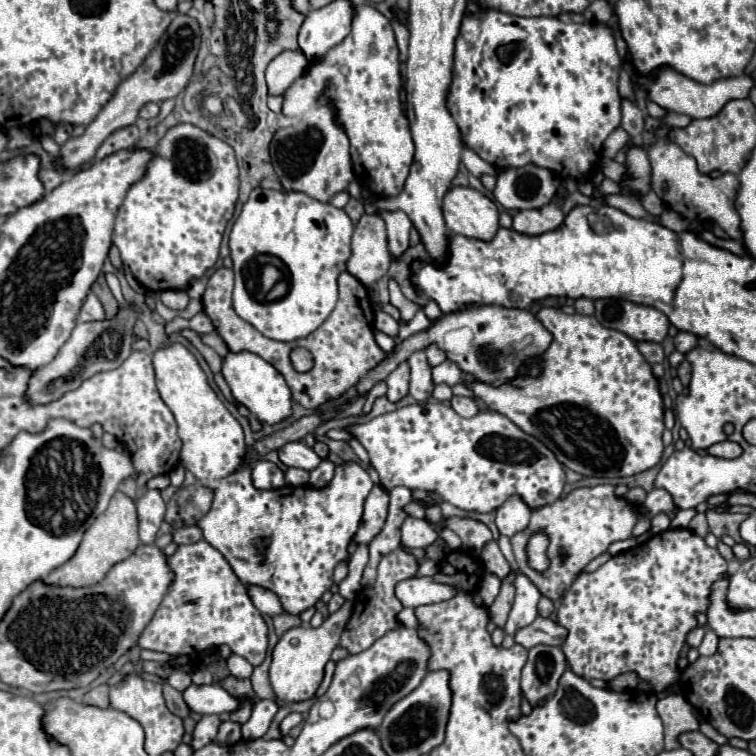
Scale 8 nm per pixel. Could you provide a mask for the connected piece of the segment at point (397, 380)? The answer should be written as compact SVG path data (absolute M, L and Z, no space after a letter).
M402 362L388 378L386 378L386 386L388 386L388 392L386 392L386 398L390 402L400 402L406 394L408 394L408 374L410 374L410 368L406 362Z

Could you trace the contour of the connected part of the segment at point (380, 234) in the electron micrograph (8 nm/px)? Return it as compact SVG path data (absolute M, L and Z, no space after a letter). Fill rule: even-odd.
M364 214L352 236L348 272L356 276L356 280L360 280L366 288L370 288L388 272L390 260L384 220L380 216Z

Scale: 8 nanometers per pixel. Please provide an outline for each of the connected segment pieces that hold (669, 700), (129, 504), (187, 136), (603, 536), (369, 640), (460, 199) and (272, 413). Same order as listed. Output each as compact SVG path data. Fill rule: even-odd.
M670 694L662 700L658 700L656 710L664 722L664 744L666 750L676 750L680 748L678 736L684 732L700 730L700 724L694 716L694 708L684 700L680 694Z
M116 492L110 500L108 510L104 514L100 514L96 518L96 522L86 530L76 554L66 564L52 570L44 578L44 582L54 584L54 586L76 586L76 588L78 586L92 586L92 584L100 582L114 564L126 560L138 546L140 546L140 538L138 538L136 502L122 492Z
M194 124L172 126L152 152L146 174L134 182L116 212L112 242L120 250L122 262L148 292L188 290L192 282L206 276L220 256L220 242L226 224L234 216L238 200L238 166L234 150L220 138Z
M602 484L602 486L594 486L594 488L578 488L578 490L570 492L566 498L556 500L554 504L544 506L540 510L534 510L528 528L518 532L516 536L512 536L510 542L512 542L512 550L514 550L520 572L524 572L546 598L558 600L564 596L564 592L570 588L576 574L580 574L588 562L592 562L596 556L604 554L610 544L630 538L634 524L636 524L636 508L632 504L628 504L626 500L618 498L614 494L614 486ZM536 532L544 532L550 540L548 552L546 552L550 564L544 572L536 572L528 564L526 546L528 546L528 540ZM560 550L566 552L566 560L558 558Z
M398 548L386 556L382 556L380 564L378 564L378 578L374 582L374 586L370 586L368 590L362 590L356 600L354 600L354 608L352 608L352 616L346 624L346 630L342 632L340 638L340 646L348 650L348 654L360 654L364 650L368 650L378 638L382 638L384 634L388 634L392 628L398 628L400 622L396 620L398 612L404 608L400 604L400 600L396 600L396 584L400 580L408 580L414 578L418 572L418 560L412 552Z
M450 188L444 196L442 212L450 234L462 234L488 242L500 228L496 204L474 188Z
M228 352L228 356L222 360L222 376L228 382L232 396L250 410L260 422L264 424L278 424L292 416L292 392L282 378L282 374L268 362L264 362L260 356L252 352Z

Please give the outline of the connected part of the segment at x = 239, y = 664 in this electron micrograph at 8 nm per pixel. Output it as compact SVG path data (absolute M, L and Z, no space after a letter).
M232 654L230 658L228 658L228 670L230 670L230 674L234 676L234 678L238 678L238 680L246 680L246 678L250 678L252 676L252 664L248 664L242 656L236 656L236 654Z

